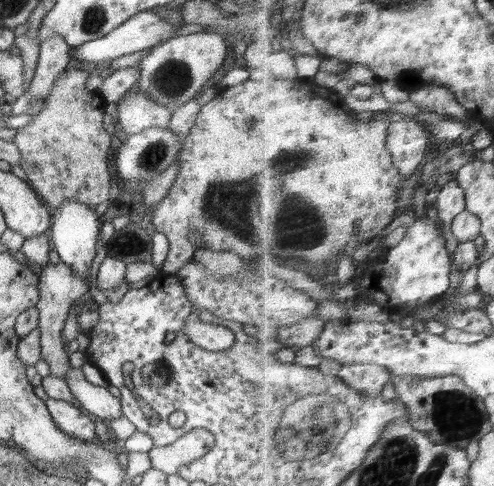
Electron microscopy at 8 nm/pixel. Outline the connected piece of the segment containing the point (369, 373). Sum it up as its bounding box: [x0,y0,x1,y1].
[339,363,394,399]

